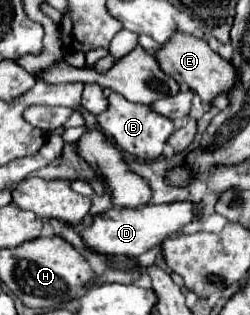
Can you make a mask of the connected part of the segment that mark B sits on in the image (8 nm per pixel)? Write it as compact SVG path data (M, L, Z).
M111 93L109 95L109 105L103 113L97 115L97 123L103 129L105 135L109 135L123 151L145 159L145 161L153 161L161 155L163 145L167 141L167 137L175 131L173 121L167 117L157 115L155 111L149 109L149 105L141 105L141 103L129 103L125 97L121 97L119 93Z

